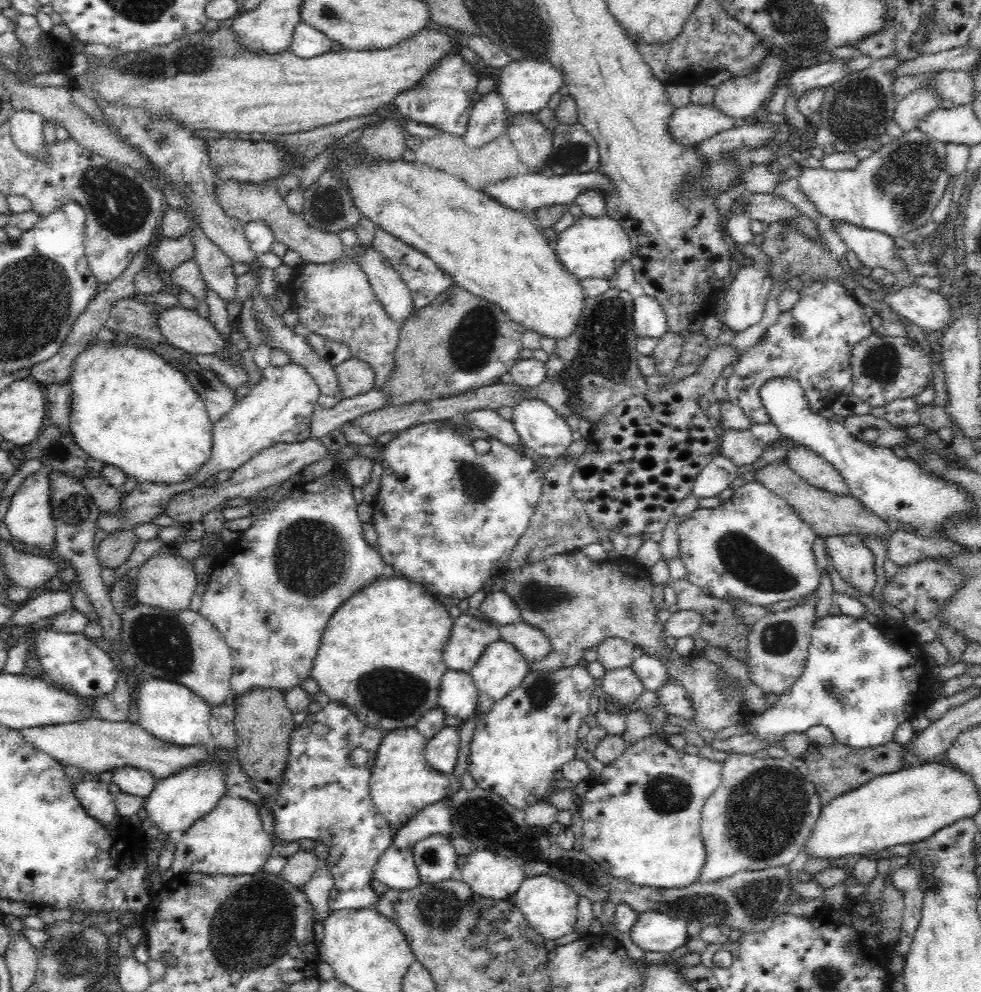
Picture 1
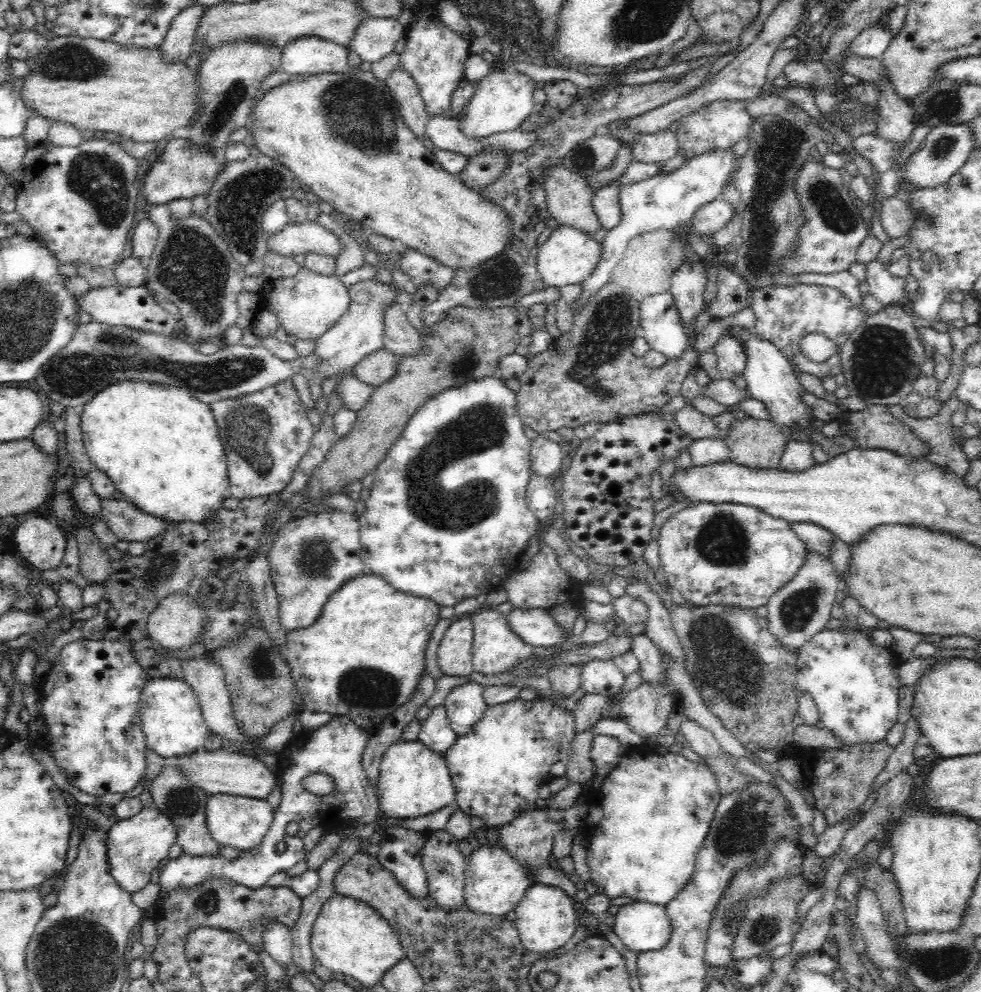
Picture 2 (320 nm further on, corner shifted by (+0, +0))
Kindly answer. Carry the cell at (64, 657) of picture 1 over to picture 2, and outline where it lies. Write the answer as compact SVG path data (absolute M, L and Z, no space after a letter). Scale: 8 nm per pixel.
M81 638L64 646L56 659L56 664L51 666L50 676L66 676L66 678L46 677L46 682L43 682L42 698L39 698L42 705L40 715L46 725L49 751L68 784L90 796L128 792L136 786L146 770L148 748L140 724L139 700L144 685L150 678L137 662L134 646L133 640L127 638L124 640Z

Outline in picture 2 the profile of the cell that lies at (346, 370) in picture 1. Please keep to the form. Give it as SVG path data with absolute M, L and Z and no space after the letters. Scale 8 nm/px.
M384 348L372 352L354 367L353 375L370 386L386 384L396 376L399 359Z

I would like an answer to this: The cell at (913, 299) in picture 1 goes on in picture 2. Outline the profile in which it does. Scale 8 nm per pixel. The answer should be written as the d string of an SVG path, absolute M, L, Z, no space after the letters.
M874 259L865 264L865 282L870 294L885 305L904 303L904 279L892 275L888 264Z

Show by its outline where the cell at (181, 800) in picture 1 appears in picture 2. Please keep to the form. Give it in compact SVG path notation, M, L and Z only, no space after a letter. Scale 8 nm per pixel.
M142 810L128 820L116 820L106 832L105 844L109 874L120 888L130 894L151 882L151 875L160 860L166 858L176 843L175 825L158 810Z

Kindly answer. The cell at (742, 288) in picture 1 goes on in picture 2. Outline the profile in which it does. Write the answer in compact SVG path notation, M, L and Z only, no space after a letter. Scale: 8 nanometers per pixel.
M723 333L715 349L718 361L718 373L722 381L733 382L735 377L743 375L746 365L746 354L739 340Z

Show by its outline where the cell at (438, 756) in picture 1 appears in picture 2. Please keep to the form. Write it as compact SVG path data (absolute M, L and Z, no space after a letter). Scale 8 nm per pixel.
M442 704L431 708L428 717L421 723L418 740L434 752L444 755L457 737L450 727L446 707Z

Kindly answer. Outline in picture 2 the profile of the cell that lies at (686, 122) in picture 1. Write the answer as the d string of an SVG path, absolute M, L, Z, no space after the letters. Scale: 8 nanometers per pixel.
M672 132L656 136L639 137L633 145L633 160L640 163L656 164L674 158L679 154L677 139Z

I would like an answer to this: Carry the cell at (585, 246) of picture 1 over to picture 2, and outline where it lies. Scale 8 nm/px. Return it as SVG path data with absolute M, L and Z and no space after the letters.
M560 225L550 233L546 242L539 247L536 256L536 270L540 286L562 288L570 284L580 284L600 258L600 240L596 236L576 228Z

